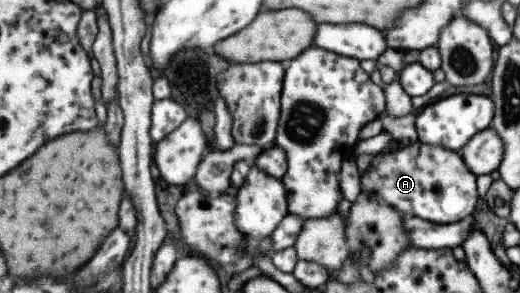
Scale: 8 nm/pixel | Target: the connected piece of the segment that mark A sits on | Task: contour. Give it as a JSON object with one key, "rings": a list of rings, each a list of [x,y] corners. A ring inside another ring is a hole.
{"rings":[[[418,142],[410,146],[402,146],[398,151],[376,155],[373,162],[361,175],[362,192],[376,194],[382,202],[400,209],[407,217],[420,217],[436,224],[452,224],[464,220],[476,208],[476,186],[474,173],[464,164],[464,158],[458,151],[432,146]]]}

